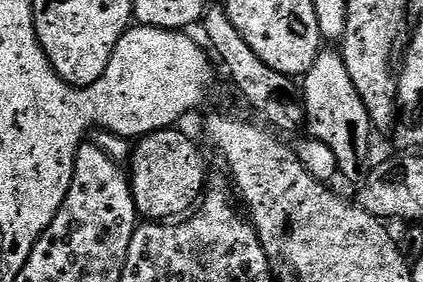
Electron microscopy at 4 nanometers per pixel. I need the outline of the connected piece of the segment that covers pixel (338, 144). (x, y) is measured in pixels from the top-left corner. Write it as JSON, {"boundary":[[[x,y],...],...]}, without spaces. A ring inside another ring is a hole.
{"boundary":[[[322,50],[315,58],[315,66],[303,77],[305,97],[305,123],[310,137],[327,146],[337,159],[338,173],[349,180],[357,180],[369,164],[369,147],[373,144],[375,129],[369,120],[367,110],[347,74],[347,66],[340,51]]]}

